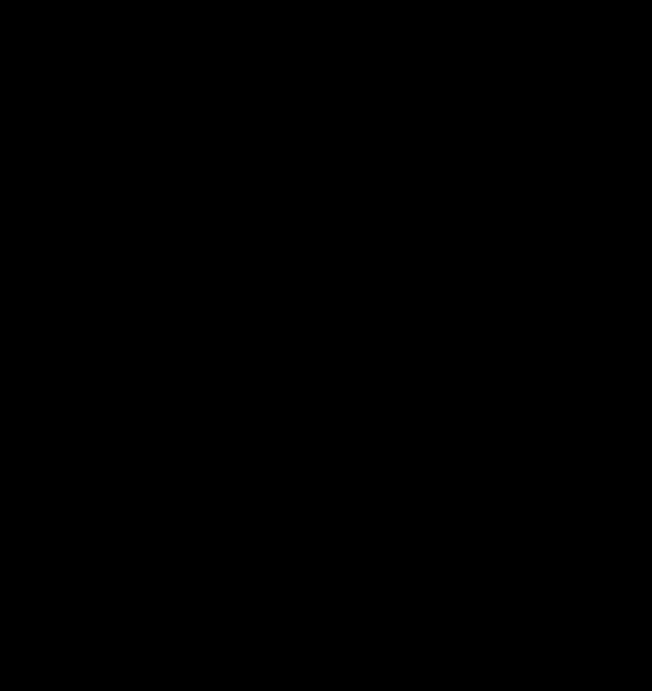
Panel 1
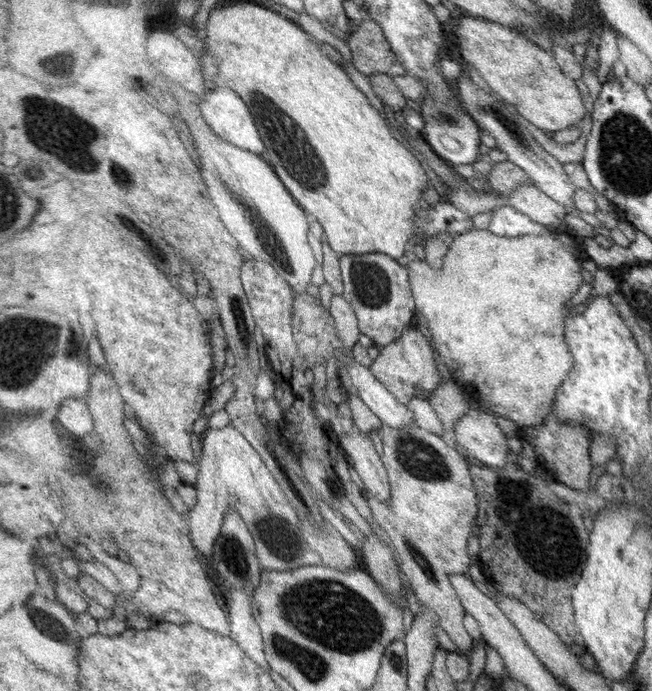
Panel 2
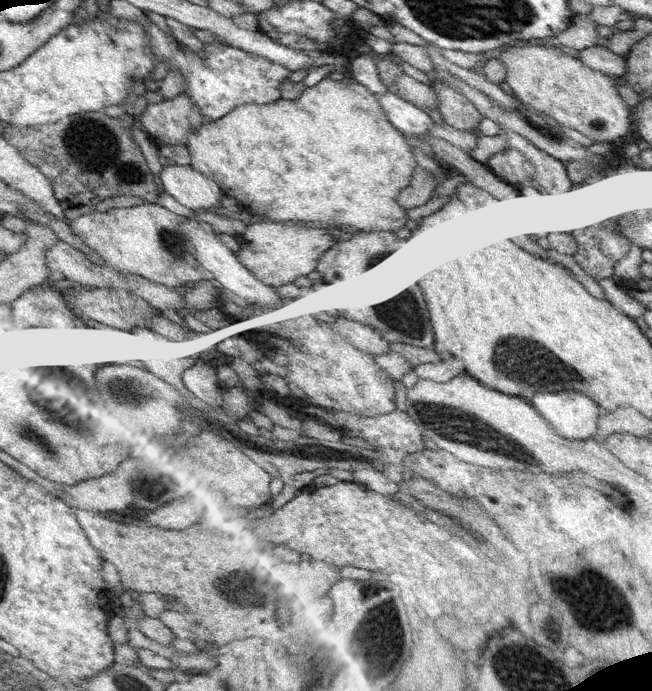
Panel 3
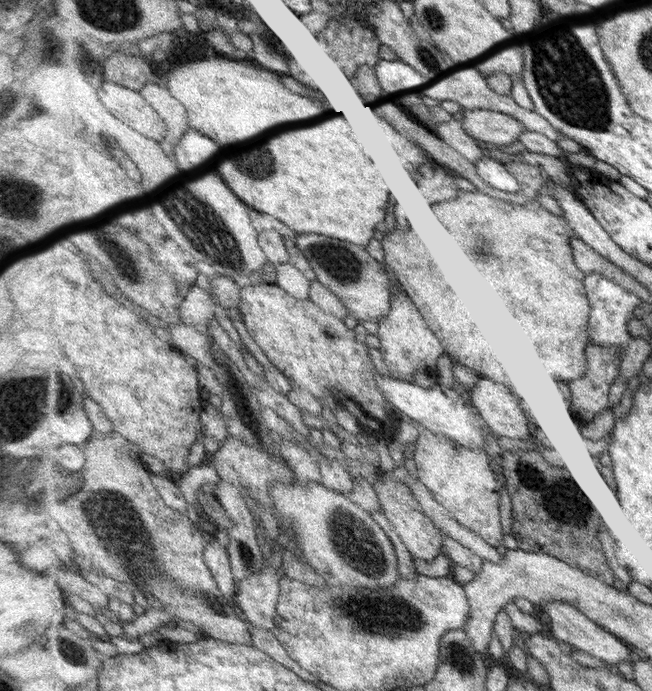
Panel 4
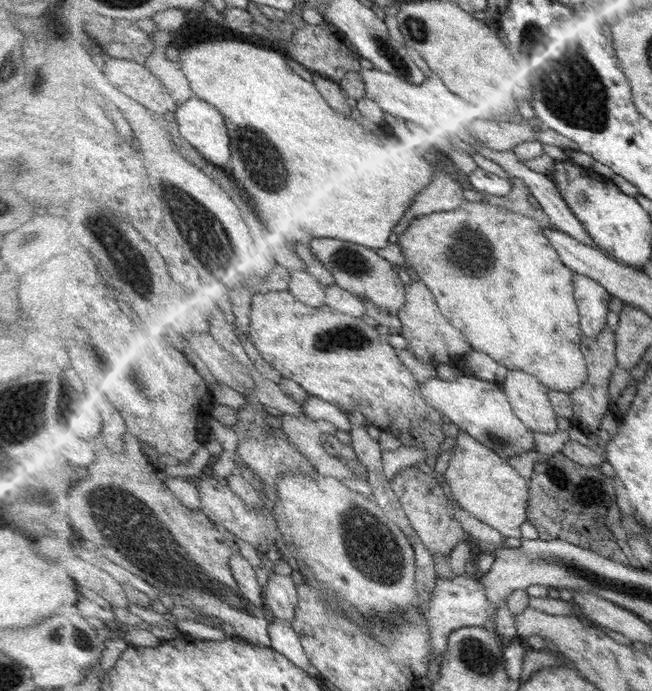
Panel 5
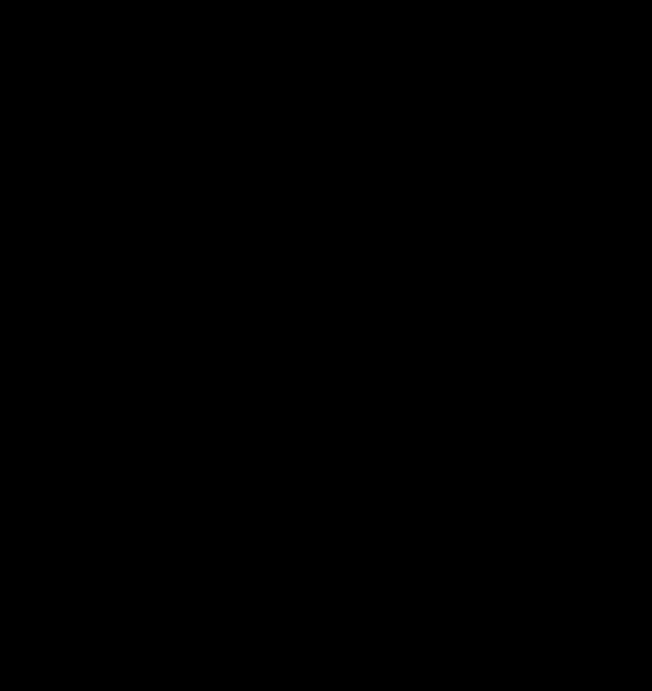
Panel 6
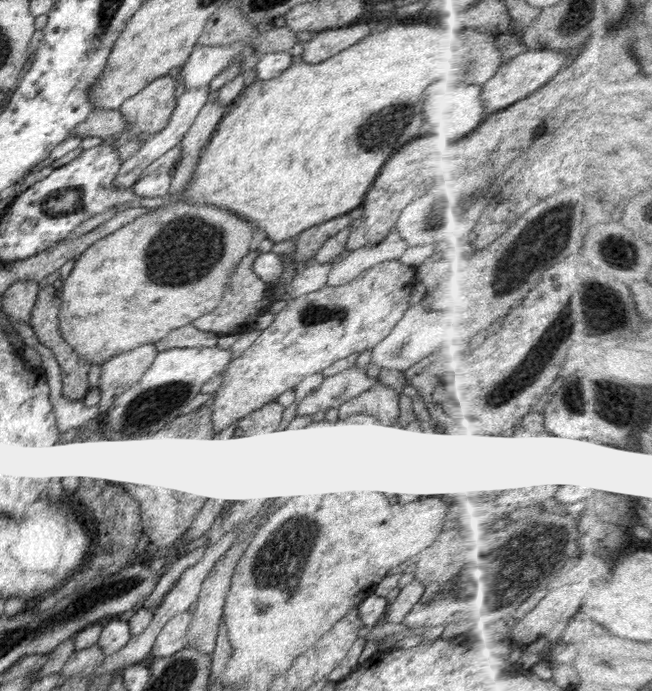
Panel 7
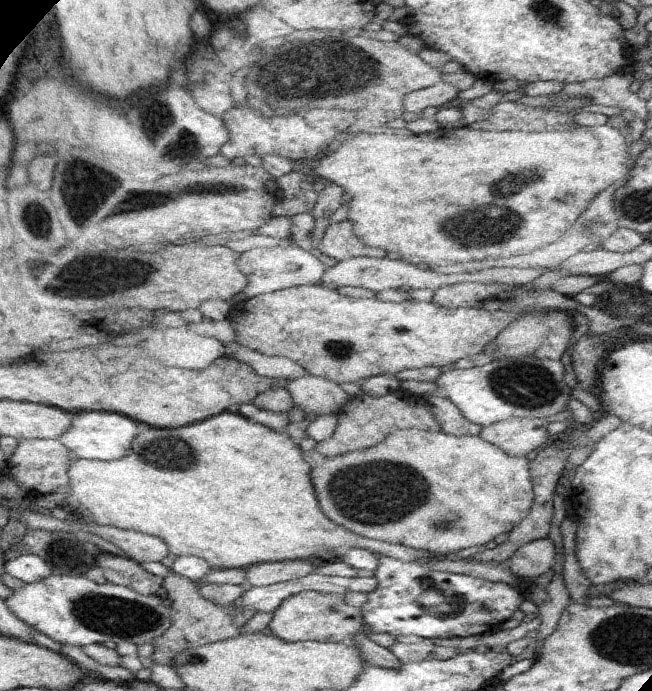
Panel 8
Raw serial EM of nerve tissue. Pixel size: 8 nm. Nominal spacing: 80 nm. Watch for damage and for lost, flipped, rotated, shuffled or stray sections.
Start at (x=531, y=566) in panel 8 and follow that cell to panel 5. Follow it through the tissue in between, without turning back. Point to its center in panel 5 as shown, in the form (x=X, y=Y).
(x=636, y=331)

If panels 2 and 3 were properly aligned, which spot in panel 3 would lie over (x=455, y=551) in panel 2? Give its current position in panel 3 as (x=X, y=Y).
(x=88, y=225)

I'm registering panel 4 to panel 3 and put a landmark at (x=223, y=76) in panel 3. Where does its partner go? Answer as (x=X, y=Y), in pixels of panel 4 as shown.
(x=622, y=317)

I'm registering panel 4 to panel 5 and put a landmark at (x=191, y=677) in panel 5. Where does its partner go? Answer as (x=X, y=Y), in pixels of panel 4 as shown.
(x=165, y=682)

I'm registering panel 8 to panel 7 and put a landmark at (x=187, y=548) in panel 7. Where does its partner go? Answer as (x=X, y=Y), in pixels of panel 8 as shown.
(x=555, y=293)

